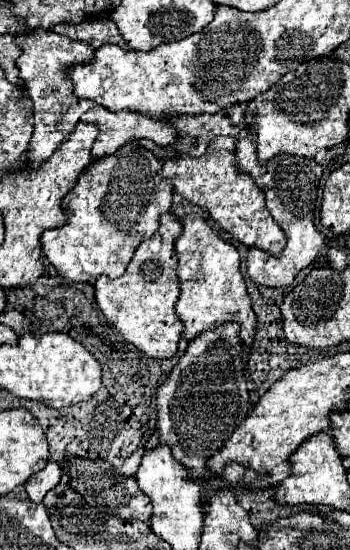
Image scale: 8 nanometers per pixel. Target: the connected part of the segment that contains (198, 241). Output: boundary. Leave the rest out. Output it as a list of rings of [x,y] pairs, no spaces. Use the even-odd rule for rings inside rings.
[[[186,214],[180,218],[182,234],[176,238],[178,252],[178,280],[180,280],[180,296],[176,302],[176,312],[184,322],[186,340],[192,340],[202,330],[216,328],[222,322],[238,322],[240,338],[246,346],[254,340],[256,330],[256,314],[250,306],[250,298],[246,292],[246,284],[240,272],[238,250],[220,238],[216,230],[212,230],[206,220],[198,214]]]

